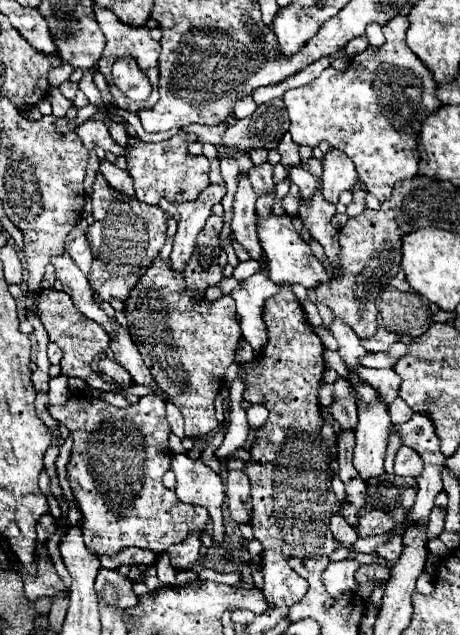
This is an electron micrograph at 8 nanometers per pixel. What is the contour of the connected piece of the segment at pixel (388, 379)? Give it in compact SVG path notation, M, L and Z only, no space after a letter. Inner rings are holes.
M361 368L363 374L363 380L367 380L367 384L371 384L381 400L385 404L391 404L395 398L397 398L397 392L399 392L399 376L389 368L389 370L375 370L375 368Z

